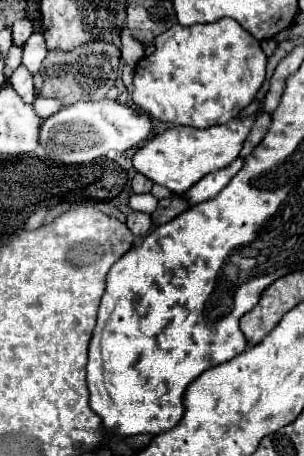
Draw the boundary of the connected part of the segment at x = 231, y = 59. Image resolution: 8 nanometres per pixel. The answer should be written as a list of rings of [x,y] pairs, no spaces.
[[[224,17],[222,21],[214,21],[210,25],[182,27],[176,23],[166,33],[156,37],[154,47],[156,51],[150,57],[140,59],[134,69],[132,101],[152,119],[164,123],[186,125],[194,129],[208,129],[212,125],[228,123],[244,107],[250,105],[266,77],[266,55],[260,47],[260,41],[250,37],[250,33],[246,33],[246,29],[238,25],[238,21],[230,21],[230,17]]]

